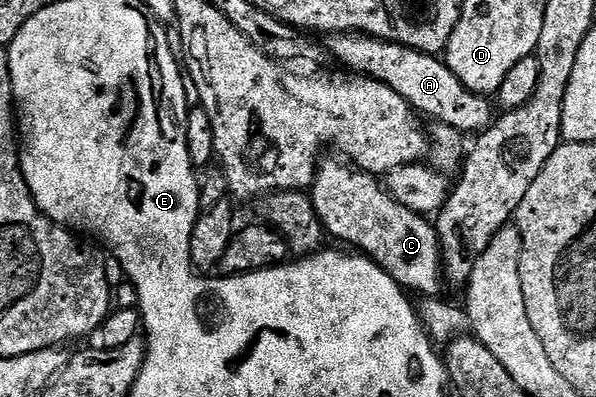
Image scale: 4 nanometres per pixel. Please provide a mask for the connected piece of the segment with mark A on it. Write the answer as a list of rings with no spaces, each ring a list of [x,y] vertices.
[[[336,32],[327,35],[324,40],[329,55],[343,64],[343,69],[360,76],[369,76],[371,80],[384,82],[392,86],[400,98],[410,103],[415,113],[423,117],[431,116],[439,125],[454,128],[459,134],[477,134],[490,127],[491,101],[485,96],[478,96],[454,74],[445,59],[428,52],[418,52],[415,48],[406,48],[402,44],[393,44],[375,36],[360,32]]]

